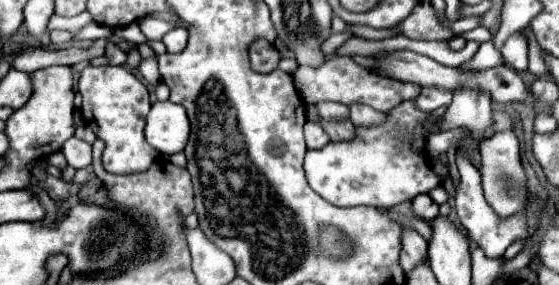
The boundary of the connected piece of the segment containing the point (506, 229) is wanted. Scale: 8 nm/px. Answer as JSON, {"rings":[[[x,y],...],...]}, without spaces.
{"rings":[[[457,156],[457,168],[461,174],[461,184],[459,184],[457,196],[455,196],[459,222],[467,228],[469,238],[475,241],[489,258],[503,256],[505,250],[515,242],[515,234],[527,234],[527,214],[519,212],[515,216],[509,216],[509,218],[499,218],[483,196],[481,174],[475,170],[475,166],[469,160],[465,160],[463,156]]]}

